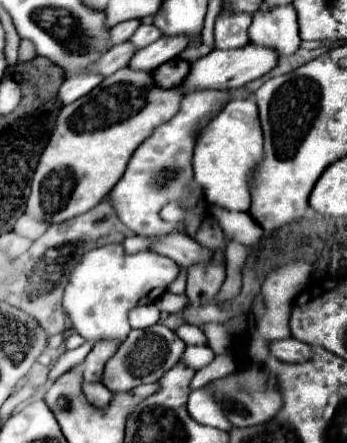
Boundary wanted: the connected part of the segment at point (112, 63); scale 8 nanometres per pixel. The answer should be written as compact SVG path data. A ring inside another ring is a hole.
M127 41L121 45L115 45L97 63L93 63L93 67L89 67L89 71L97 71L99 75L107 77L107 75L119 71L121 67L127 67L127 63L129 63L127 59L131 59L133 53L135 53L135 49Z

